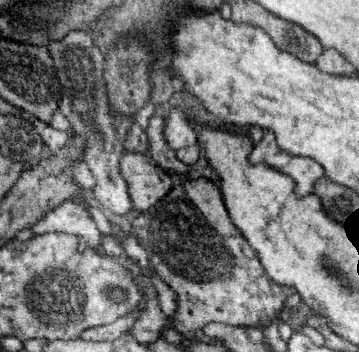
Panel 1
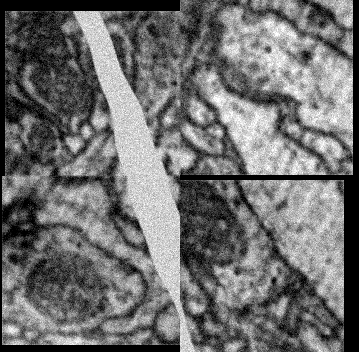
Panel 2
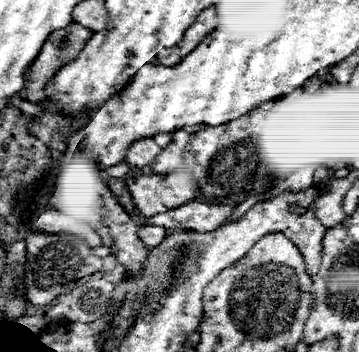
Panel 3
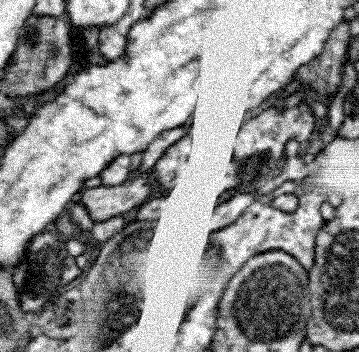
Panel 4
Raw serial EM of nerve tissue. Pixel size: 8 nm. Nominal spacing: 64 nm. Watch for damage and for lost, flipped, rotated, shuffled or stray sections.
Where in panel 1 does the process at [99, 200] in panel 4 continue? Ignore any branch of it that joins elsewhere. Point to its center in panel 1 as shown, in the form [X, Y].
[147, 185]

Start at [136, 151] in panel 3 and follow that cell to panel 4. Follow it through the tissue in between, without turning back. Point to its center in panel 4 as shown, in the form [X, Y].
[116, 171]

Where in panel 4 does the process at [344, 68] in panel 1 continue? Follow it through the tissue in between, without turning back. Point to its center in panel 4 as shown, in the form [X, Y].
[53, 0]

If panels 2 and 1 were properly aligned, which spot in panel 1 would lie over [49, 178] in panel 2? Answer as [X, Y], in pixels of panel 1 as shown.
[31, 189]

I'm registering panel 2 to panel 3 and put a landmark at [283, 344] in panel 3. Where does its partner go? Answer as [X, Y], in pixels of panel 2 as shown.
[25, 316]

